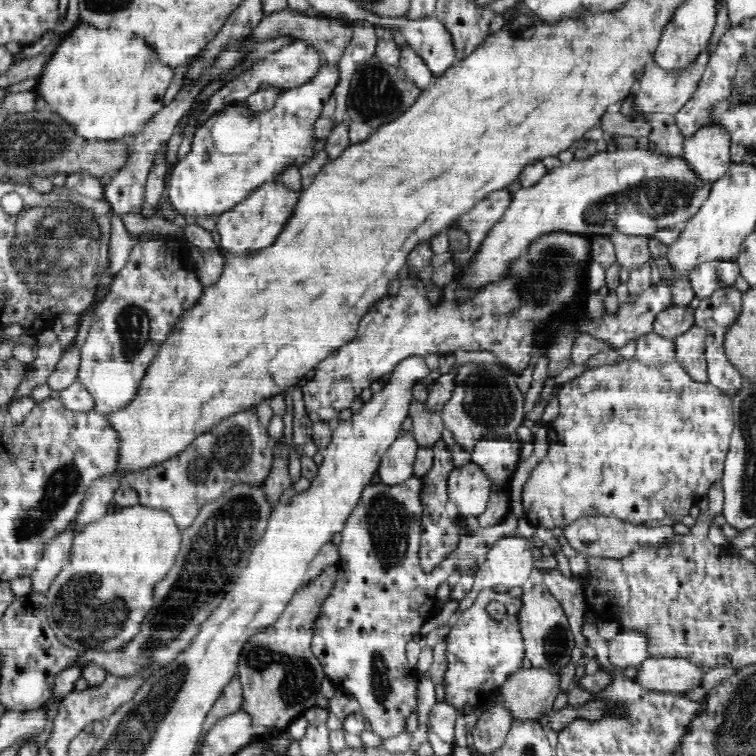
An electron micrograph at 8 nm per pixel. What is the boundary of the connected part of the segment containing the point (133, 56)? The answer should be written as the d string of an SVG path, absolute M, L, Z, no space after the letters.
M78 22L53 48L34 91L46 102L46 110L62 118L60 121L64 121L77 138L84 141L122 141L164 108L164 93L172 79L173 70L163 66L152 50L142 44L138 46L130 34L122 34L118 30L96 30Z

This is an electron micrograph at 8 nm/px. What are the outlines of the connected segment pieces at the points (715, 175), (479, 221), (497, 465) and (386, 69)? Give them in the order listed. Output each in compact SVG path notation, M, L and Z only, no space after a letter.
M704 128L694 138L685 140L683 159L690 170L696 173L696 180L702 181L702 185L712 186L728 172L732 163L730 146L727 136Z
M506 186L506 188L491 192L460 216L456 223L461 224L469 232L469 236L471 236L469 246L472 249L478 247L487 230L496 224L496 220L500 218L512 199L512 192Z
M489 437L479 440L471 450L471 462L481 466L488 479L496 483L504 483L515 474L520 460L520 450L522 443L510 441L508 437Z
M374 54L356 68L347 98L348 114L352 121L366 122L376 130L378 126L392 122L412 106L421 91L421 87L418 87L401 67L392 68L390 64L380 61Z

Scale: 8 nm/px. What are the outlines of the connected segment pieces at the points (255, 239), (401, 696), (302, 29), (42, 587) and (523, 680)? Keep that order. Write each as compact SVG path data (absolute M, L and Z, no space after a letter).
M281 182L266 183L254 190L246 200L217 215L215 228L220 236L218 251L228 256L244 257L248 252L270 246L292 214L298 196L299 192L288 191Z
M415 475L400 485L386 485L384 482L368 484L358 503L350 512L342 529L342 542L339 545L341 560L337 567L339 573L332 594L324 601L316 636L313 638L313 651L324 665L327 676L338 686L338 690L354 697L360 705L360 713L370 724L372 734L383 740L400 734L406 728L408 718L418 710L417 669L410 667L406 660L406 643L415 632L432 617L437 610L437 590L454 572L475 576L488 560L490 549L502 536L518 536L518 519L509 512L502 523L476 530L470 530L466 517L458 514L458 547L450 557L434 570L424 570L421 565L421 530L424 524L424 497L428 496L428 476Z
M290 9L266 13L262 22L260 22L260 25L254 32L256 32L256 35L262 41L287 35L306 37L312 43L310 45L311 47L314 47L317 51L325 50L326 57L328 57L328 64L326 66L330 66L330 68L337 67L340 58L343 56L343 52L350 46L352 38L354 38L353 27L342 25L338 18L318 17L309 13L300 16Z
M68 528L62 531L58 538L48 544L42 560L37 567L29 574L30 593L46 595L52 583L56 580L57 574L68 561L73 536L68 533Z
M546 668L520 669L503 684L505 704L511 708L518 721L537 720L552 706L560 688L560 672Z

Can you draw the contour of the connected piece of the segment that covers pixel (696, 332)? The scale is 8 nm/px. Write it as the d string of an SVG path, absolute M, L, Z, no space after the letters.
M694 325L677 336L674 340L675 358L696 382L712 385L705 355L705 334L704 328Z

